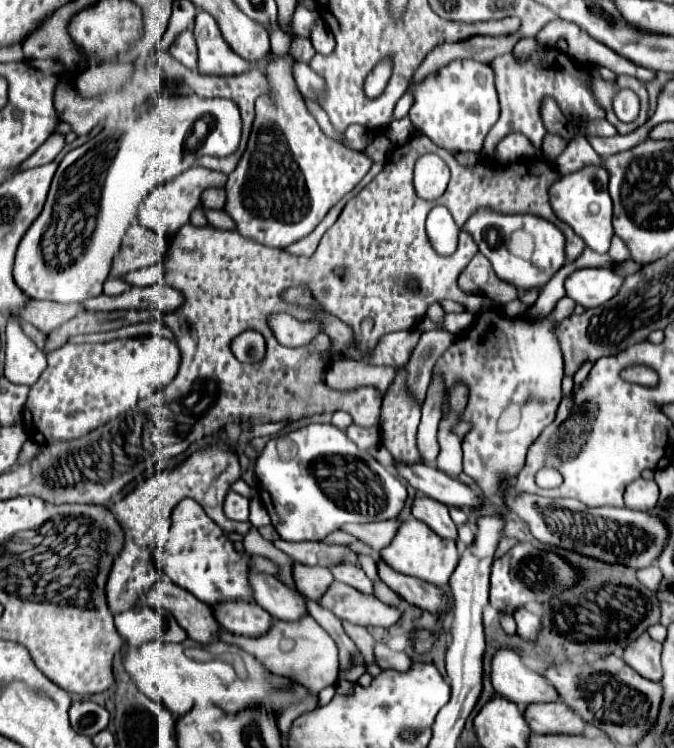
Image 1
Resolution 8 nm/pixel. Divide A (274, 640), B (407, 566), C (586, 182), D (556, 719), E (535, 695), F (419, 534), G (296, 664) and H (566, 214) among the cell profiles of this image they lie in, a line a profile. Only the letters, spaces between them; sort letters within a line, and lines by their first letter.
A G
B F
C H
D
E

